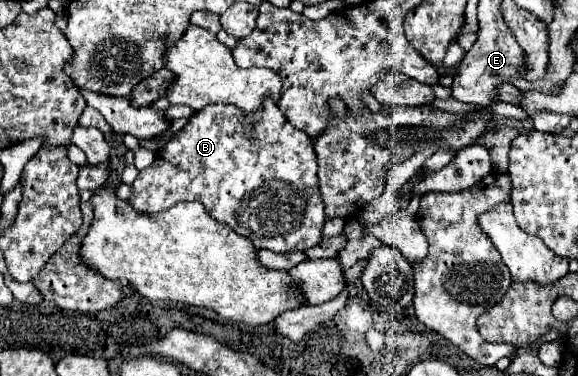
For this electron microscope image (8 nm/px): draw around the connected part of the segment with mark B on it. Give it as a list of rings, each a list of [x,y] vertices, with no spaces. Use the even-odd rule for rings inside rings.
[[[265,98],[263,102],[263,110],[259,110],[257,114],[243,114],[241,110],[237,110],[235,106],[223,106],[223,104],[211,104],[211,106],[205,106],[203,110],[199,110],[191,122],[175,132],[169,142],[157,150],[157,156],[155,156],[155,162],[141,170],[139,176],[135,178],[135,182],[131,184],[131,196],[127,198],[127,202],[141,214],[157,214],[157,212],[163,212],[171,206],[175,206],[177,202],[185,202],[185,200],[195,200],[195,202],[201,202],[205,206],[205,210],[217,220],[217,222],[223,222],[227,224],[231,230],[235,230],[239,236],[245,236],[249,238],[257,250],[265,248],[265,250],[271,250],[271,252],[293,252],[293,250],[299,250],[299,252],[305,252],[313,246],[317,246],[321,242],[321,226],[325,224],[325,216],[323,216],[323,202],[321,202],[321,194],[319,194],[319,184],[317,184],[317,158],[315,158],[315,152],[313,152],[313,144],[311,144],[311,138],[305,134],[305,132],[299,132],[297,128],[293,128],[287,118],[283,116],[283,112],[279,110],[279,106],[271,100],[271,98]]]

